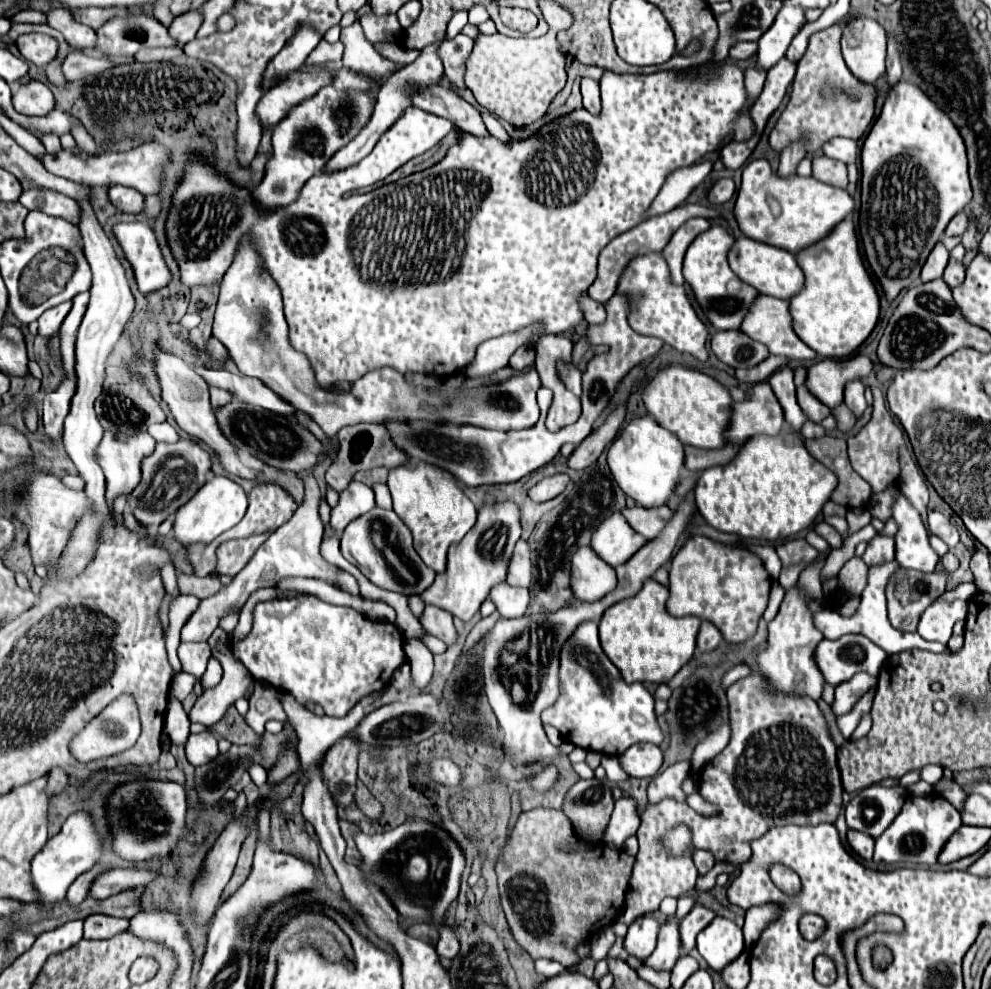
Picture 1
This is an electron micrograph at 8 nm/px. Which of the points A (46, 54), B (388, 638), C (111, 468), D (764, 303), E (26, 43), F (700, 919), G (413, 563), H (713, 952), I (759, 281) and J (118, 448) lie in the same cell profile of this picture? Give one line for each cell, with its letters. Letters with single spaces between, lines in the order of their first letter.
A E
B
C J
D
F
G
H
I

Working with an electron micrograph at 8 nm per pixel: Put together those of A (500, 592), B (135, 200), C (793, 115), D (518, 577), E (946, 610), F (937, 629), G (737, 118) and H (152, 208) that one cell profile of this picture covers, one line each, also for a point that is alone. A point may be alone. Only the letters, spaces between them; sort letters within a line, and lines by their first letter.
A
B
C
D
E F
G
H

